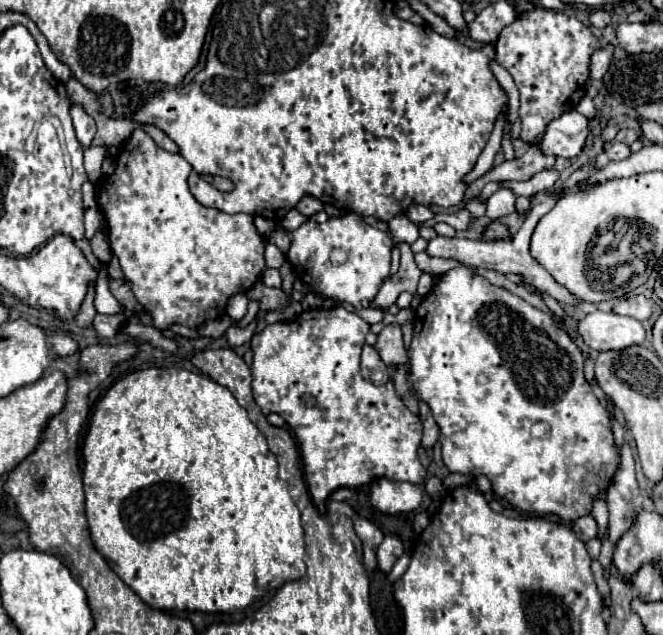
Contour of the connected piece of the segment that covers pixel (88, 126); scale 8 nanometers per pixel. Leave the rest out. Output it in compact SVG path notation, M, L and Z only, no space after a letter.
M72 106L72 120L74 120L74 128L76 128L76 138L78 142L82 144L82 148L88 148L94 134L96 134L96 124L94 124L94 118L88 116L84 112L82 106Z

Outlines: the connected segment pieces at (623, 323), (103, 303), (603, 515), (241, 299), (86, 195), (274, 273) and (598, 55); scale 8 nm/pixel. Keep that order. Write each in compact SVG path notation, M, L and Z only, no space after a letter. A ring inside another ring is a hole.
M592 312L578 322L580 338L592 350L624 350L628 346L640 346L646 338L642 322L620 316L614 312Z
M96 288L94 307L100 314L116 314L116 312L122 310L122 306L120 306L118 300L110 294L108 288Z
M596 500L594 508L592 508L592 516L598 524L598 538L604 540L604 536L608 534L608 508L604 500Z
M240 292L228 300L226 312L232 312L232 318L242 318L246 314L246 304L248 304L248 298L246 298L246 294Z
M86 181L82 185L82 200L84 208L92 208L97 206L96 191L93 184Z
M266 268L266 270L264 270L264 278L262 278L262 282L264 282L266 286L280 288L280 284L282 284L280 272L278 272L278 270L274 270L274 268Z
M612 44L600 46L600 48L592 54L592 58L590 58L590 76L592 76L594 80L600 80L600 78L606 74L606 70L608 70L608 66L610 66L610 60L612 60L612 54L614 54Z

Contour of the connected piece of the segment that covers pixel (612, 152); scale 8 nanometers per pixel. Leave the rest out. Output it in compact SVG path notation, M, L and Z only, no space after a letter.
M614 142L612 148L606 152L610 160L626 160L630 156L630 148L626 144L620 144L620 142Z

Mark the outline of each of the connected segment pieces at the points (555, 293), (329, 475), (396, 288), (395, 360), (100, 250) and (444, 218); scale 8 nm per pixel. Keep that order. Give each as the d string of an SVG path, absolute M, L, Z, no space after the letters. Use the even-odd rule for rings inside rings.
M574 186L574 188L564 188L564 190L542 190L542 192L536 192L532 196L532 210L528 214L528 218L524 220L524 224L520 226L520 230L516 232L516 238L512 238L510 242L480 242L480 240L458 240L458 238L444 238L444 236L438 236L434 240L430 240L426 252L428 256L440 256L440 258L456 258L458 262L466 264L466 266L480 266L480 268L492 268L500 274L516 274L520 276L524 282L536 286L538 290L546 292L548 296L556 298L558 302L562 304L568 304L568 306L580 306L582 300L578 300L566 286L558 284L538 262L536 258L530 254L530 236L534 232L534 226L536 222L554 208L554 204L558 202L560 196L564 196L566 192L576 192L578 188L586 188L586 186Z
M318 308L318 310L306 310L302 312L294 322L276 322L266 326L262 332L258 332L256 336L252 336L252 352L254 352L254 362L252 362L252 390L254 390L254 400L260 406L262 414L268 416L272 412L280 414L288 426L292 428L298 444L300 444L300 454L302 454L302 464L304 464L304 478L310 490L310 496L314 500L314 504L318 508L324 508L326 500L330 498L330 494L338 488L352 488L352 486L362 486L362 484L370 484L374 478L392 478L392 480L404 480L404 482L412 482L412 484L420 484L422 480L426 480L426 470L418 460L418 448L420 448L420 438L422 438L422 422L416 414L412 414L404 402L398 398L394 384L384 384L384 386L374 386L370 382L366 382L360 376L360 352L364 346L364 338L370 330L370 324L366 324L360 316L356 316L354 312L348 312L346 308Z
M406 242L396 244L396 248L400 250L400 270L394 276L384 280L384 284L380 286L376 298L370 302L372 308L388 308L388 306L392 306L400 292L416 294L416 286L418 286L418 280L424 274L424 270L420 270L414 264L414 252L410 250L410 246Z
M396 324L386 326L380 334L378 334L378 342L376 342L376 352L380 354L382 362L386 366L396 366L402 368L408 362L408 354L406 348L402 344L402 330Z
M102 228L94 234L94 238L90 240L90 244L92 244L92 252L94 252L94 256L96 256L100 262L108 262L108 260L110 260L110 248L108 248L106 234L104 234Z
M460 208L460 210L454 212L454 214L436 214L436 218L419 224L419 226L434 227L438 222L444 222L450 224L452 228L456 228L456 230L466 230L468 224L470 224L470 220L472 220L470 212L464 210L464 208Z

